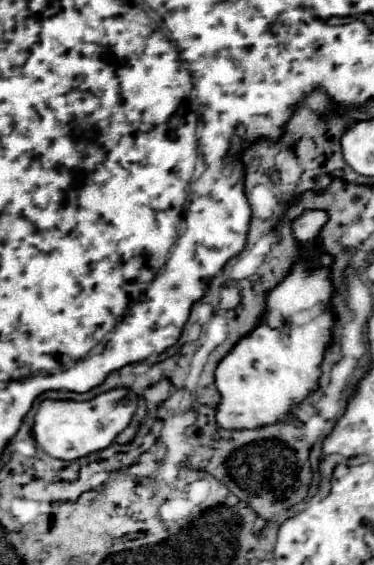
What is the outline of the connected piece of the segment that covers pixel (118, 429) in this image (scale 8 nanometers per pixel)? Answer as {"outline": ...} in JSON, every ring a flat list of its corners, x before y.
{"outline":[[118,387,90,401,42,401,34,421,34,437,48,455,74,461,106,449,122,433,138,409,138,395,132,389]]}

